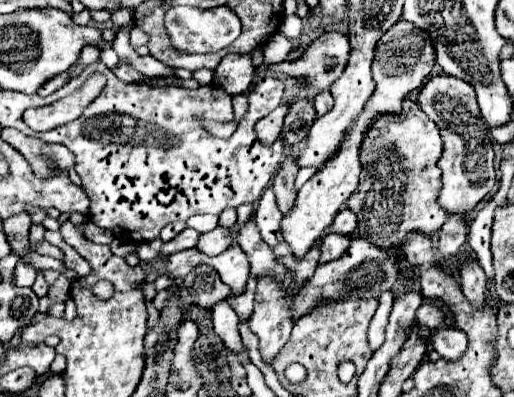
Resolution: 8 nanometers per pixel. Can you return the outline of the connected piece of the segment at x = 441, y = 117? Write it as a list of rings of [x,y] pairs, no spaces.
[[[449,75],[431,77],[419,91],[419,107],[439,127],[443,139],[443,153],[437,161],[443,173],[443,189],[439,203],[449,213],[471,213],[497,185],[493,169],[493,145],[489,139],[489,127],[475,101],[475,91],[469,83]]]

